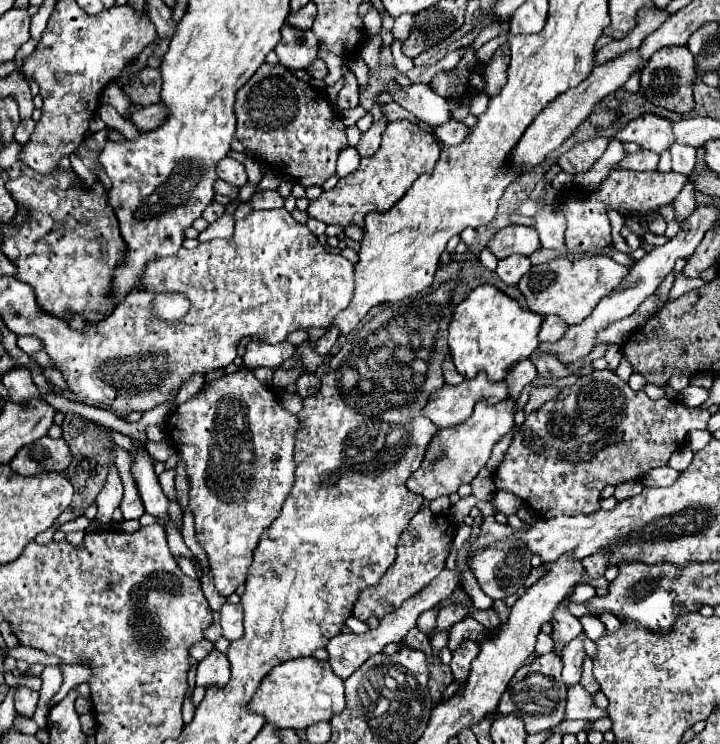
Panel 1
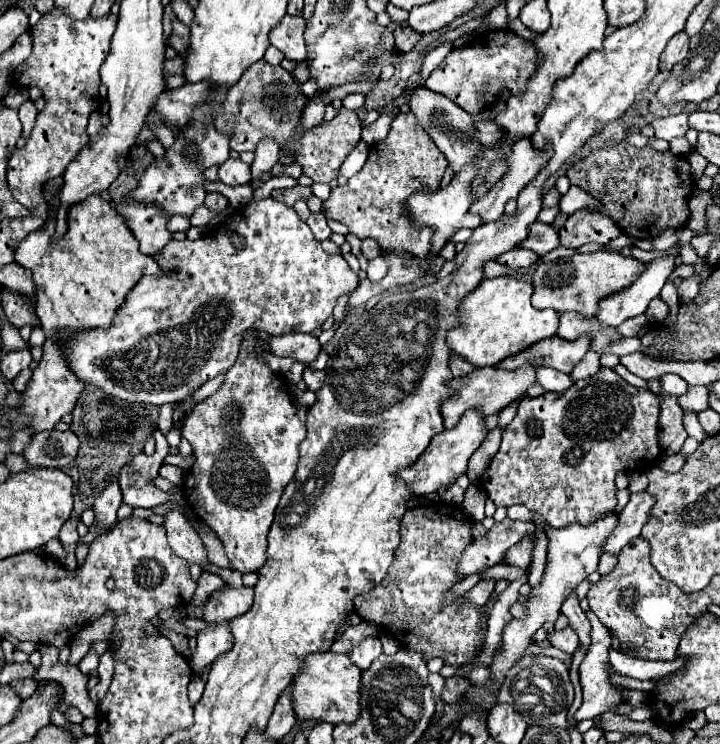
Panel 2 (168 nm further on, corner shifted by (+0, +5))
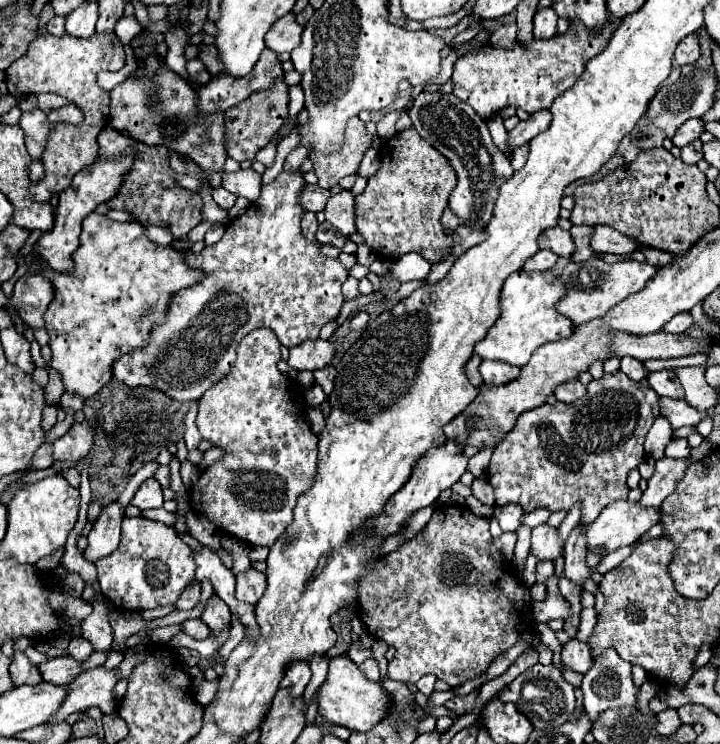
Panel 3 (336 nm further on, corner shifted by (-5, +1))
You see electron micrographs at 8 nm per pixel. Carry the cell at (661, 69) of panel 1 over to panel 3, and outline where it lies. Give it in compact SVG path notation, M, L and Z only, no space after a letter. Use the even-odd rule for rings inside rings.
M688 35L684 37L684 41L680 41L680 45L676 47L674 53L674 65L692 65L696 63L696 59L700 57L700 47L698 47L698 37L696 35Z

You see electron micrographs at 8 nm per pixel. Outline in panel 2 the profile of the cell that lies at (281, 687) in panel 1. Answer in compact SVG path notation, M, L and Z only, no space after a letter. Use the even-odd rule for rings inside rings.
M311 653L305 657L303 673L293 681L293 705L299 719L327 721L331 725L355 723L361 713L359 705L361 671L351 663L347 655L339 653Z

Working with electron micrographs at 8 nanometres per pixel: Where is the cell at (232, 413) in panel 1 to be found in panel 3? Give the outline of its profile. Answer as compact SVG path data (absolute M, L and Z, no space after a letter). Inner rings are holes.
M254 329L240 341L238 359L230 373L212 389L208 389L198 401L200 411L196 425L200 435L202 439L210 441L212 447L224 449L224 455L214 461L190 487L190 505L198 513L206 515L208 521L214 523L220 531L244 539L252 547L270 547L290 525L296 499L312 485L318 455L318 437L306 423L302 391L292 379L284 377L276 369L278 361L278 337L270 329Z

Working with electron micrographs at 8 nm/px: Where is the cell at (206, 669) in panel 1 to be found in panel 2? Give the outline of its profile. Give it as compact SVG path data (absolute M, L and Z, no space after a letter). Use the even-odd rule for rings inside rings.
M211 625L197 633L197 649L191 655L191 669L195 673L211 665L221 653L229 651L233 645L229 625Z

